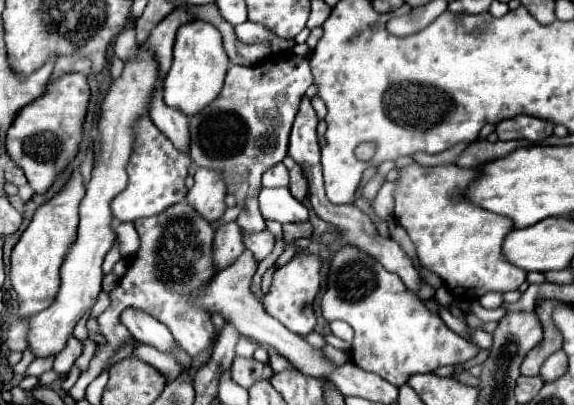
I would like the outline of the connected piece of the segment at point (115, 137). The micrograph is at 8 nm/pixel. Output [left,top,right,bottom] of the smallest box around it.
[29,40,159,356]

